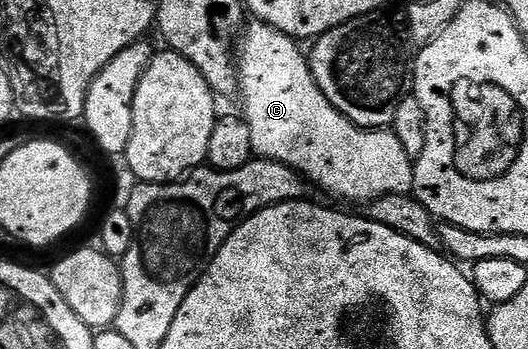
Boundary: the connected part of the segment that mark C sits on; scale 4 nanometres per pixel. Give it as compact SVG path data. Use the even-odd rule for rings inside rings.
M251 21L242 28L241 38L237 43L237 70L239 73L237 95L238 98L243 98L243 111L241 110L241 115L242 118L246 119L249 125L249 141L251 142L252 152L254 152L258 158L276 159L278 163L289 165L297 174L303 176L308 184L315 186L316 183L321 190L328 191L329 194L336 195L339 199L348 199L351 203L366 205L386 195L408 194L415 185L415 165L413 160L409 157L409 153L405 153L405 148L401 145L401 141L397 141L394 130L358 127L357 125L353 125L353 121L346 119L346 117L329 101L329 97L325 97L325 93L321 93L321 89L317 85L317 81L311 72L311 64L308 56L305 54L305 51L302 51L299 47L302 46L300 46L296 40L291 39L285 33L281 33L277 29L273 29L264 23Z

